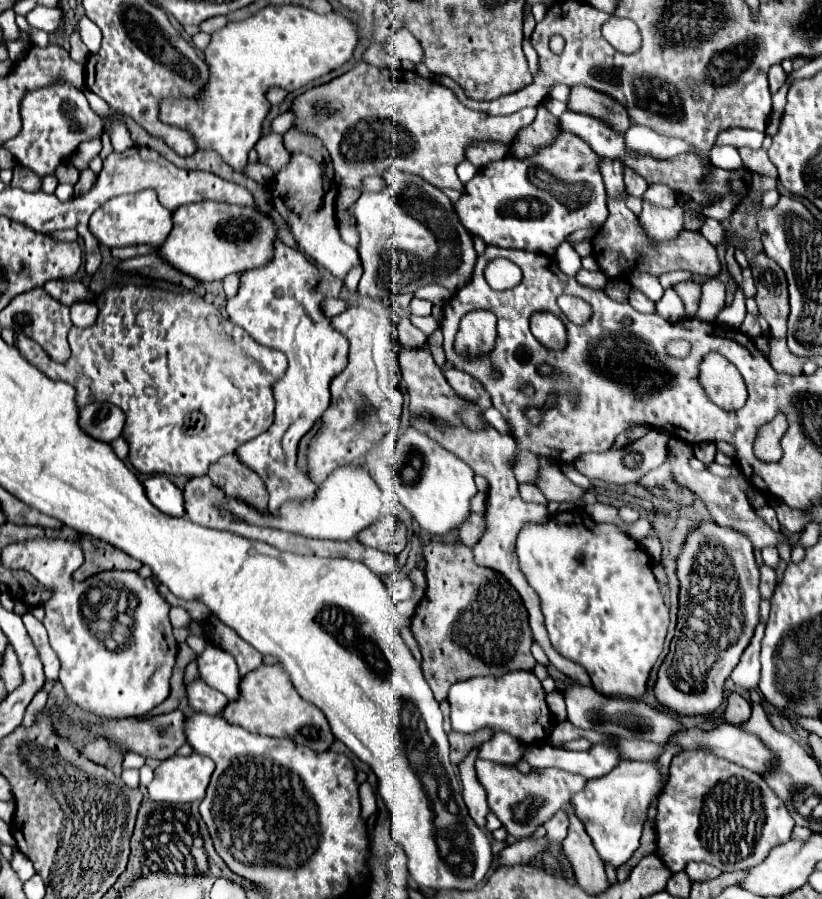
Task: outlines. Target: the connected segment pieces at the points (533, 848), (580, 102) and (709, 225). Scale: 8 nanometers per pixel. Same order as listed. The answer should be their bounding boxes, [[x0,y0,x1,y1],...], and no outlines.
[[496,838,546,866],[566,86,630,132],[702,220,724,246]]

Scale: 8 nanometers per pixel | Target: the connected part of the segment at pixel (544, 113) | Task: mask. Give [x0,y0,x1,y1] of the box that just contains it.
[512,104,560,158]

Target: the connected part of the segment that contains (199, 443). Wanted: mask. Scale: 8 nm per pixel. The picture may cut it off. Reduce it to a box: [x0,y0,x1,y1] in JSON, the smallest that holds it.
[16,286,288,476]

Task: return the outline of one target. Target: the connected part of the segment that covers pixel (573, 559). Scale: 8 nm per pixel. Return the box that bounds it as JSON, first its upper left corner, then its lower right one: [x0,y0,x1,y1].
[516,508,670,698]

